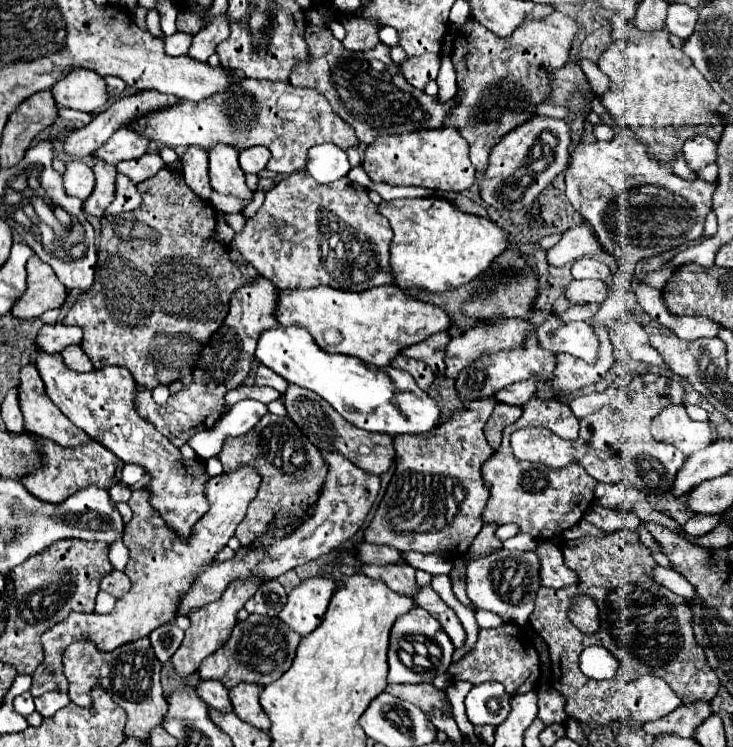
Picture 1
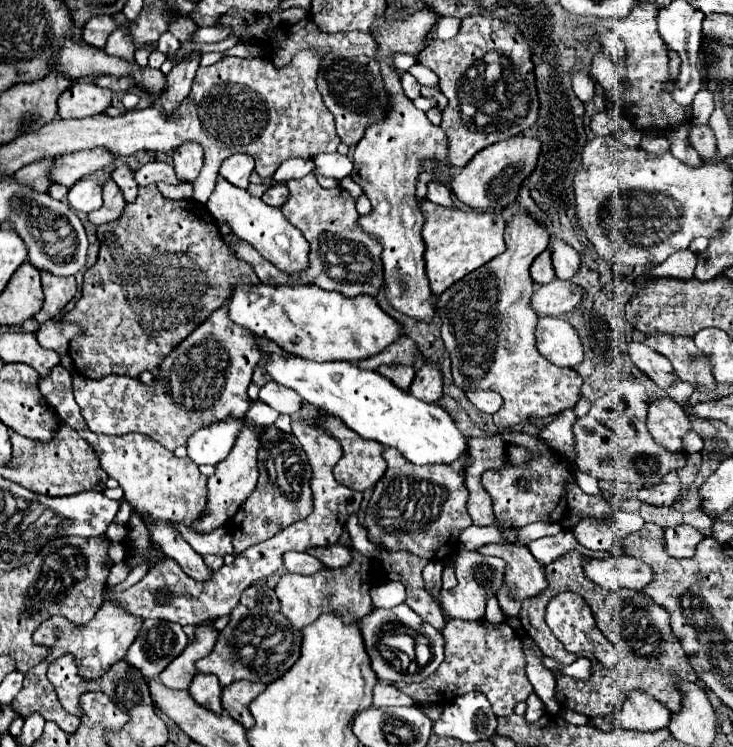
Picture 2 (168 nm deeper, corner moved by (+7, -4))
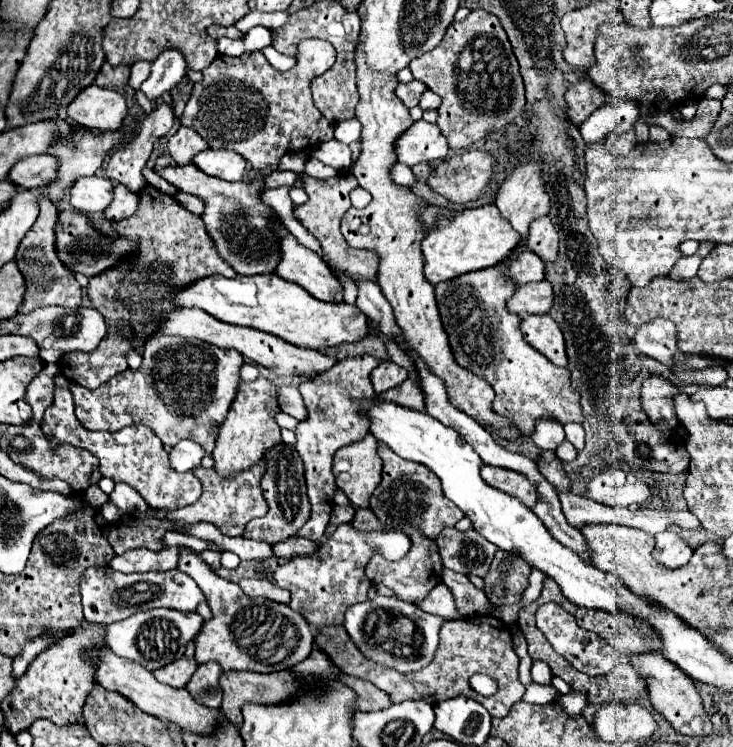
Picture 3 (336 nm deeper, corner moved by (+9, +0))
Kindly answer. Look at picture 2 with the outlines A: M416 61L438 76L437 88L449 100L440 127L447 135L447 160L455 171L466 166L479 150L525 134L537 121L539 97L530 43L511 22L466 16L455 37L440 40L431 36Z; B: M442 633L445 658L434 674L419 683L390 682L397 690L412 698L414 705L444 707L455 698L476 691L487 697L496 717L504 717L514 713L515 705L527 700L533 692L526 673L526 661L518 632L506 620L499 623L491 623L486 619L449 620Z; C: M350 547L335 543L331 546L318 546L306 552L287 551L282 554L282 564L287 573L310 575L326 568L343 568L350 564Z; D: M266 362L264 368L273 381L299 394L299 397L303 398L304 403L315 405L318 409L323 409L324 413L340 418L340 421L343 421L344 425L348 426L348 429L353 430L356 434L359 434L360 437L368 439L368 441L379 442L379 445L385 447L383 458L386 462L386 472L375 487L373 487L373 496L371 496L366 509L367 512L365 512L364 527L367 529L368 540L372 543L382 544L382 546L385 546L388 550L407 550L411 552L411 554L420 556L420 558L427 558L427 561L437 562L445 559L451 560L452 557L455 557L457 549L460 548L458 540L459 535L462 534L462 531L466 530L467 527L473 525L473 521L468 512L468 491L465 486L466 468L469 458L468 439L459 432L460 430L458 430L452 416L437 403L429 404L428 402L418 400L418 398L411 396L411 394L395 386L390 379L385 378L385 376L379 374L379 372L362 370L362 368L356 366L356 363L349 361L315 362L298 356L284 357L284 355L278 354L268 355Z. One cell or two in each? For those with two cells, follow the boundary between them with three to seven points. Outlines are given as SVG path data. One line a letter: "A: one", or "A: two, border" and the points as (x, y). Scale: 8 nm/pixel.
A: one
B: one
C: two, border (305, 552), (316, 557), (326, 567)
D: two, border (385, 448), (395, 448), (407, 460), (420, 465), (449, 464), (467, 453)

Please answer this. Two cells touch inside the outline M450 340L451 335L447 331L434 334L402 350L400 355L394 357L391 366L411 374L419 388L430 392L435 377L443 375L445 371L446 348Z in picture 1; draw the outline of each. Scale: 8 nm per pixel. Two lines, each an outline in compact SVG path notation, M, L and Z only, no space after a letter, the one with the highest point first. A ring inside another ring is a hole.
M440 332L432 337L424 339L419 344L413 344L402 350L403 356L421 360L426 363L434 372L435 377L443 375L446 367L446 348L450 343L451 335L448 332Z
M401 353L397 357L394 357L391 366L398 370L404 370L407 374L411 374L416 383L418 383L418 387L422 388L422 390L427 392L432 390L435 381L435 374L432 372L430 366L421 362L421 360L408 358Z

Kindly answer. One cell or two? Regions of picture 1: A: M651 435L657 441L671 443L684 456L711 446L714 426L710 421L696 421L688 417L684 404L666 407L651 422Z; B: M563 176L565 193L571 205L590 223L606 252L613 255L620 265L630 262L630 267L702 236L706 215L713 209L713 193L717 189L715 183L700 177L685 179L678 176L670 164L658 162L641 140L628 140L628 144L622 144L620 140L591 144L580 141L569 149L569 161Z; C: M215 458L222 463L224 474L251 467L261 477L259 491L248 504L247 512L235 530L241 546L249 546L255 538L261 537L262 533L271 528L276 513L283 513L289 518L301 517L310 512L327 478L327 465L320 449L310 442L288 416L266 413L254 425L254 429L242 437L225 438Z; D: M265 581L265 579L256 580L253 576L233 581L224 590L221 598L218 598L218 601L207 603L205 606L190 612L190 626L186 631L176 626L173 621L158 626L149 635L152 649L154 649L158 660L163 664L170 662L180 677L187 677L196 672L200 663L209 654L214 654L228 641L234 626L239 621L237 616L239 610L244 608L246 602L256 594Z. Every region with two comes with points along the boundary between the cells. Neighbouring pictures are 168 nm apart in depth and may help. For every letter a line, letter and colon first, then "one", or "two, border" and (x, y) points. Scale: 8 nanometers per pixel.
A: one
B: one
C: one
D: two, border (185, 631), (181, 644), (171, 656), (170, 661)

